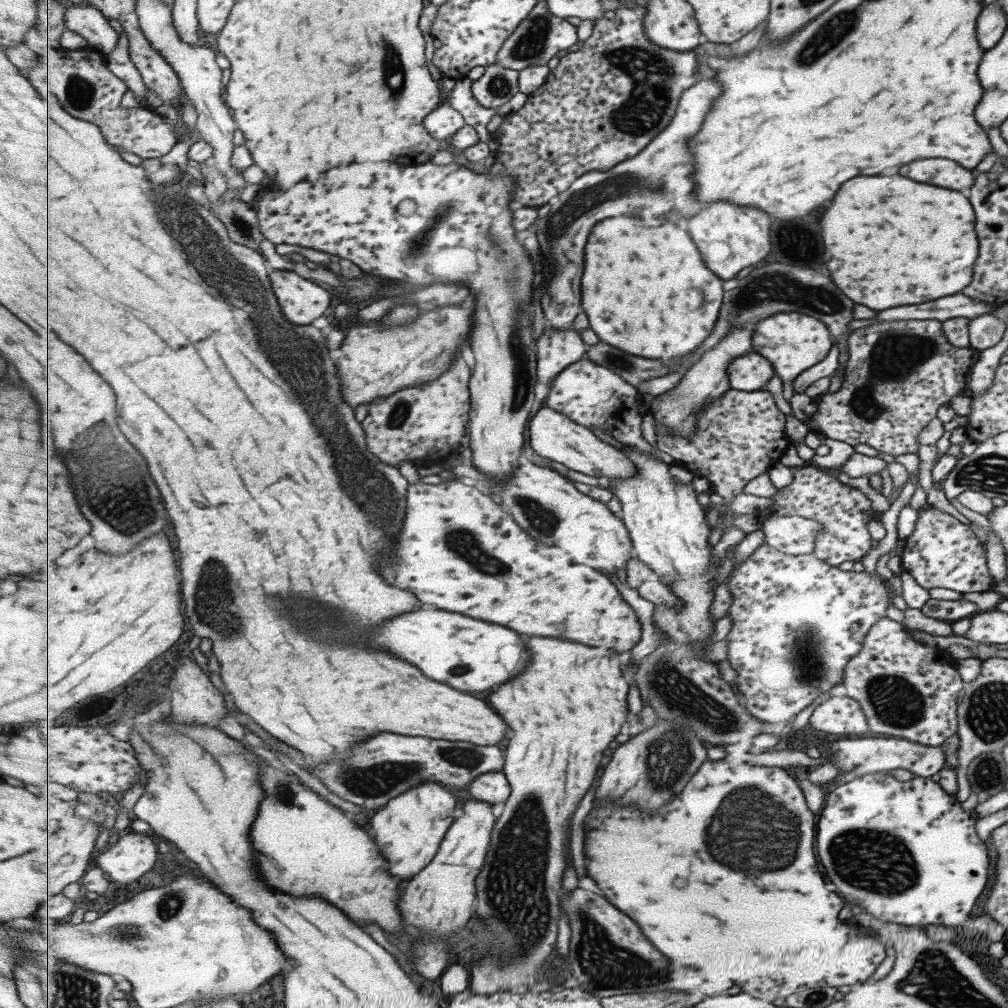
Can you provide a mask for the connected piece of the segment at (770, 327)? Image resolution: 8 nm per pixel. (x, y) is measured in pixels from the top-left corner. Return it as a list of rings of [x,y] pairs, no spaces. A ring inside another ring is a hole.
[[[775,314],[757,324],[757,332],[753,334],[755,352],[765,354],[765,358],[773,363],[775,374],[781,379],[782,398],[790,404],[790,400],[797,394],[793,388],[793,380],[811,369],[817,362],[823,361],[831,349],[829,332],[823,322],[809,318],[805,314]]]

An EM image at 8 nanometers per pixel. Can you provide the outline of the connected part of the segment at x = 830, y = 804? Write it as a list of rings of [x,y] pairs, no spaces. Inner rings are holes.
[[[884,772],[865,774],[856,777],[849,782],[837,786],[829,792],[824,809],[817,819],[817,850],[821,850],[821,866],[825,866],[825,874],[829,874],[831,882],[837,886],[837,892],[841,898],[849,902],[857,902],[863,906],[865,912],[879,920],[905,926],[923,928],[928,924],[943,926],[961,926],[965,924],[977,896],[983,892],[983,886],[987,882],[987,868],[989,858],[985,844],[977,837],[973,829],[977,816],[975,812],[963,811],[961,803],[955,799],[955,795],[945,793],[938,783],[927,777],[913,777],[908,781],[901,782]]]

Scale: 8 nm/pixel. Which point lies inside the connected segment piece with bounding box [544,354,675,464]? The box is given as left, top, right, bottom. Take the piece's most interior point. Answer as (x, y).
(593, 395)

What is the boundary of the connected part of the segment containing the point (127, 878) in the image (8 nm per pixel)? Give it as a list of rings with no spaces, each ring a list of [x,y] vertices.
[[[126,831],[121,833],[118,841],[111,845],[98,856],[98,867],[102,868],[107,877],[114,882],[127,884],[133,880],[139,880],[143,874],[147,874],[157,862],[157,843],[145,833]]]

